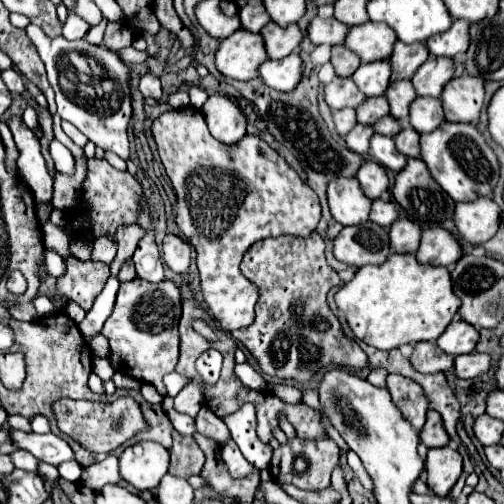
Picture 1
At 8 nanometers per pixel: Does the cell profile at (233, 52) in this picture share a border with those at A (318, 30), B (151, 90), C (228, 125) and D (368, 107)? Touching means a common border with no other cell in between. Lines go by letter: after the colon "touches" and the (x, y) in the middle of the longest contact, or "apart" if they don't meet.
A: apart
B: apart
C: apart
D: apart

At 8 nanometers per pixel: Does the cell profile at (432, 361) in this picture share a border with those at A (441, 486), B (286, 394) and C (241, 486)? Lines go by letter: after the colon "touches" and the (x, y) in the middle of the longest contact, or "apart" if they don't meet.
A: apart
B: apart
C: apart

